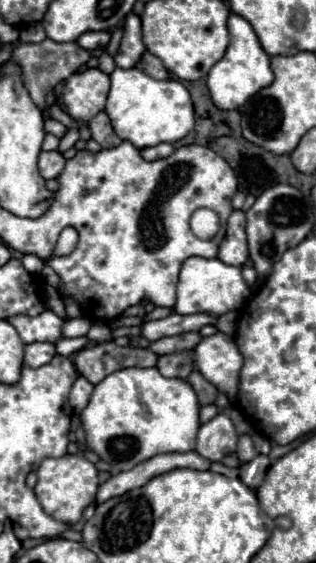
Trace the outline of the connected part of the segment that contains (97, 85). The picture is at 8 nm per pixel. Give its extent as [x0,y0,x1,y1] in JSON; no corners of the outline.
[60,67,110,121]

